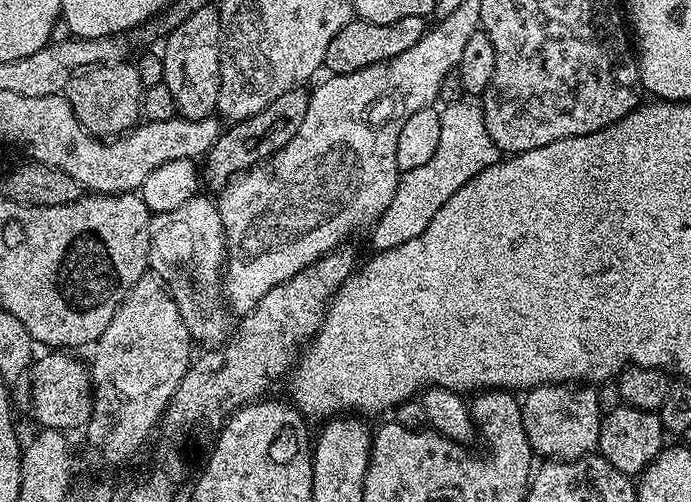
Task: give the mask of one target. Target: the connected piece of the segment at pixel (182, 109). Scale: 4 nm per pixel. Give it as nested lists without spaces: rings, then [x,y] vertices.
[[[215,3],[194,10],[182,26],[169,32],[163,41],[164,85],[176,103],[176,111],[183,119],[201,120],[216,112],[218,86],[220,85],[220,39],[222,22],[220,10]]]

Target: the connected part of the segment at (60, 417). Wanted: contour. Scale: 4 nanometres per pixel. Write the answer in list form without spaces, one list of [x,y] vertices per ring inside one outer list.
[[[52,350],[35,361],[30,369],[30,388],[32,384],[32,416],[37,420],[40,428],[58,428],[69,430],[87,425],[92,419],[92,406],[94,403],[94,385],[89,369],[80,360],[75,360],[75,355],[64,350]]]

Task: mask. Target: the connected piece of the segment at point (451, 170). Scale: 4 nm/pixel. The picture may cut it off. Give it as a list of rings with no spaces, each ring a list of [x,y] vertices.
[[[461,98],[452,103],[445,103],[439,109],[441,130],[439,131],[438,150],[431,159],[414,170],[403,173],[398,182],[398,190],[394,190],[394,198],[390,198],[390,206],[371,225],[372,244],[376,252],[385,252],[402,242],[410,242],[430,226],[430,218],[442,210],[442,206],[470,178],[474,178],[482,170],[494,166],[501,159],[502,153],[494,146],[494,138],[486,131],[484,110],[472,98]]]

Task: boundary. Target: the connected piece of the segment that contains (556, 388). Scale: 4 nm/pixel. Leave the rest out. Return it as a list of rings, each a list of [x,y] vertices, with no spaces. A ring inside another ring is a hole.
[[[573,382],[570,384],[543,384],[537,388],[529,388],[523,393],[520,400],[520,414],[522,416],[522,426],[526,430],[526,438],[530,442],[533,453],[537,457],[547,458],[550,460],[577,460],[583,456],[593,455],[600,447],[600,421],[602,419],[602,409],[598,398],[596,397],[597,389],[592,386],[581,386],[579,383]]]

